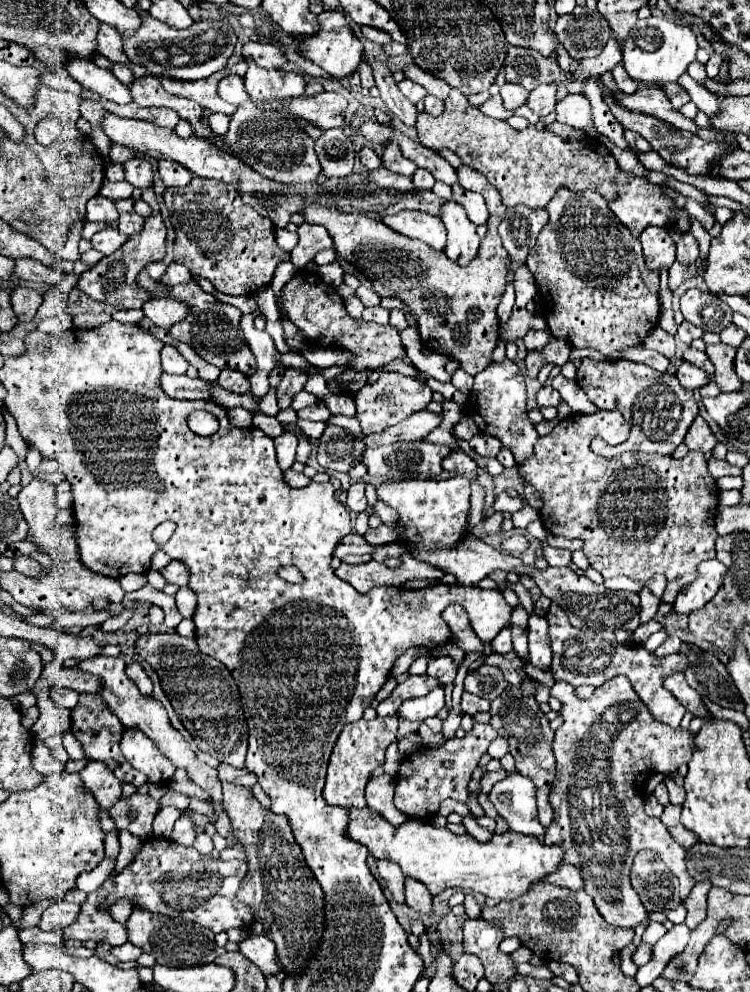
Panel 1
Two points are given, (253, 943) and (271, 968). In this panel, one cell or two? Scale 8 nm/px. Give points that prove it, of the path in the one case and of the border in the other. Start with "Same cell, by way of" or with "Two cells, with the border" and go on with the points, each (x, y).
Same cell, by way of (263, 955)

